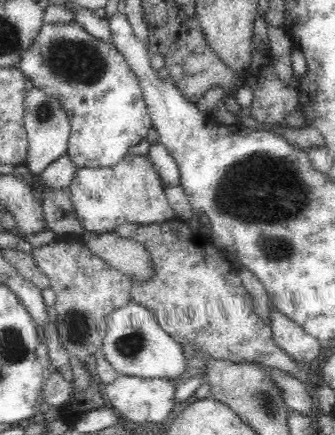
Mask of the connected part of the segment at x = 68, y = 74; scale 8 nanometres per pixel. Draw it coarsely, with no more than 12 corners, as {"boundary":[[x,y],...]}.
{"boundary":[[42,23],[18,60],[62,105],[78,170],[116,167],[153,128],[113,42]]}

